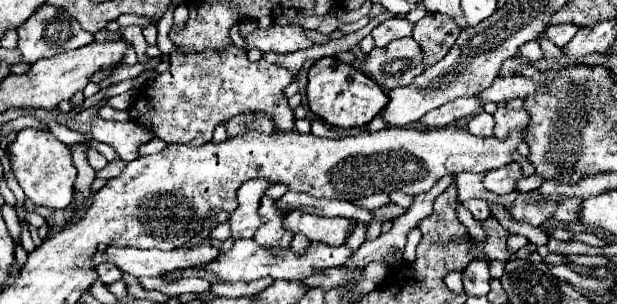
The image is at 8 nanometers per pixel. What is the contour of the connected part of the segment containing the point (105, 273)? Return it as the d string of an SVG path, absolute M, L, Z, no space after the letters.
M112 262L98 264L96 272L100 276L100 282L104 282L104 284L112 284L112 282L116 282L116 280L122 278L122 270L118 266L112 266Z

